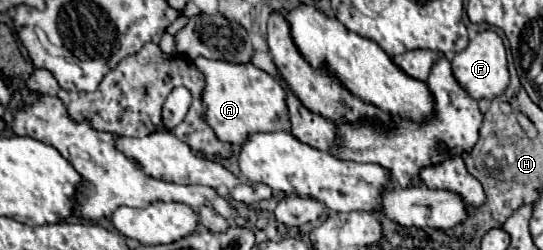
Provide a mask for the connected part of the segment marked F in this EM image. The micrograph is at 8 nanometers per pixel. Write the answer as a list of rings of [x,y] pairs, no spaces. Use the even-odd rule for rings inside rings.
[[[481,30],[473,40],[469,40],[467,48],[457,52],[451,60],[453,64],[453,76],[457,82],[475,98],[495,98],[499,96],[507,84],[509,84],[509,72],[507,72],[507,52],[503,46],[503,40],[493,30]]]

